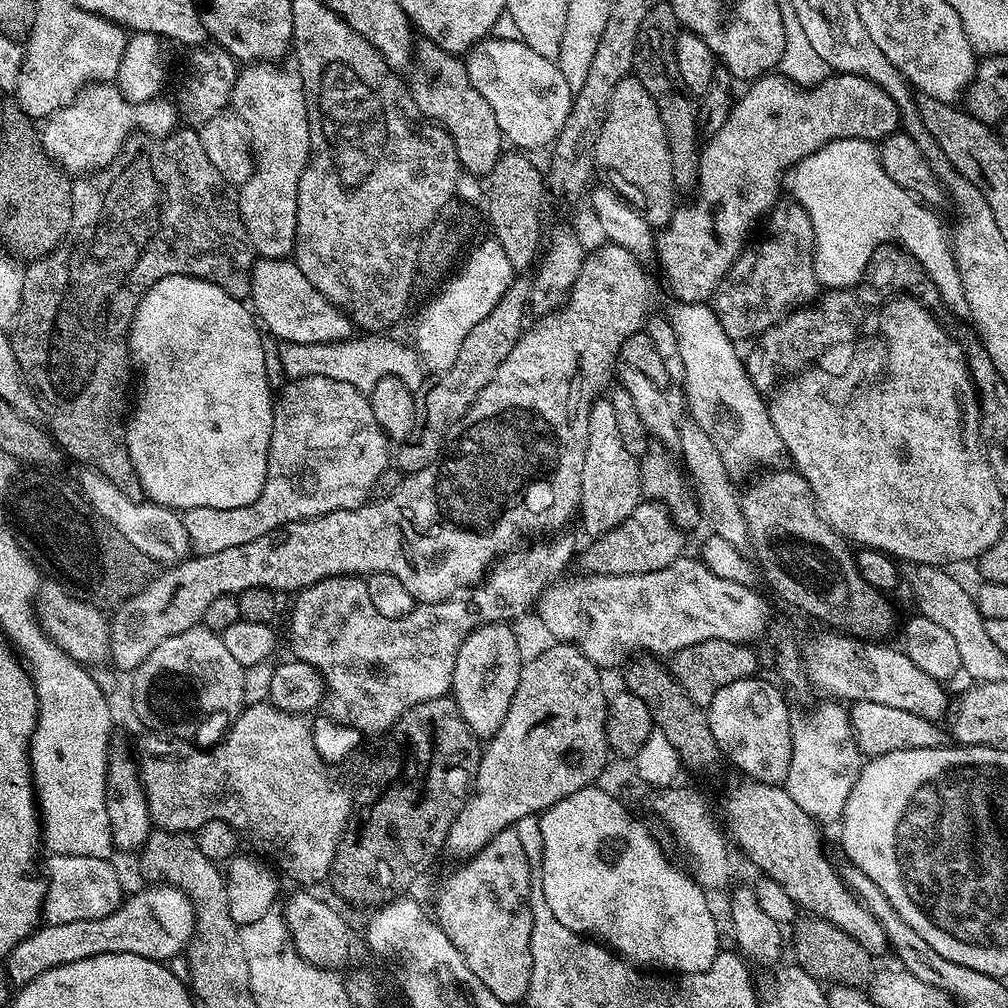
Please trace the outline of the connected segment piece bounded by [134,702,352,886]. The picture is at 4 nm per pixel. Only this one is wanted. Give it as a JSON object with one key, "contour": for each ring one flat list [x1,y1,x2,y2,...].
{"contour":[[267,702,250,704,231,721,230,727,226,733,224,733,223,739,220,740,219,743,211,746,193,746,191,743,183,740,173,740,159,734,144,734,144,737,136,744,134,759,140,773,140,785,144,788,144,801,147,804,148,815,151,823,155,825,157,829,165,832,187,832,192,834,206,822,221,820,232,828,235,828,237,833,243,834,245,837,248,835,249,838,269,856,267,859,271,861,281,873,284,871,292,880,301,880,301,882,304,883,301,885,312,886,308,884,314,883,315,880,322,879,323,881,325,877,329,875,331,864,334,862,335,858,338,838,340,838,342,829,344,829,346,825,346,820,350,818,352,792,349,791,349,789,344,789,343,786,328,773,328,770,330,770,329,765,325,763,325,760,319,756,318,750,315,749,314,738,312,737,312,724,307,715,283,712,274,707,273,704]]}

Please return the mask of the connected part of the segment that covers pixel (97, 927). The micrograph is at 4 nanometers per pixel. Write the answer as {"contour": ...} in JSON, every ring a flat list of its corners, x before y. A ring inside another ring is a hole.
{"contour":[[168,884,144,887,148,888,134,893,129,900,127,897,113,912,106,914,106,918,65,924,45,923,25,940,19,940,6,957,13,982,16,986,23,986,48,968,111,952,145,956,161,962,171,961,171,956,179,952,181,955,196,933,196,911,192,909,190,898]]}

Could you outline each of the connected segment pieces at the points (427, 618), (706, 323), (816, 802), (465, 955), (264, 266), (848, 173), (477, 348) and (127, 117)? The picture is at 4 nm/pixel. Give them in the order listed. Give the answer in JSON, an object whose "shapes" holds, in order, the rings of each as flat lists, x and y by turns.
{"shapes":[[[327,576,295,593,291,655,319,670,326,689,322,696,323,715,333,718,343,727,356,728,361,734,384,734,402,713,416,704,448,696,452,691,459,646,474,628,473,605,460,599,449,598,437,604,424,604,424,624,408,624,386,618,374,610,368,581,362,576]],[[679,302,673,303,672,313,669,314,668,320,672,323,672,336,676,339,676,348,680,351,680,368,684,371,684,396,688,399,688,416,693,424,696,424,709,436,711,442,721,453,727,453,729,448,730,451,736,455,736,460,740,464,768,464,764,466,776,466,776,464,785,455,784,443,782,438,778,438,778,430,774,430,774,422,770,418,768,413,768,404,762,395,762,392,756,388,754,382,748,377,747,370,745,368,745,361,742,356,736,353,737,345,732,339,722,330,722,324,718,322,715,312,712,311,711,307,707,303,701,302,698,304,681,304]],[[828,702,832,704,820,704,808,712,808,721,792,725,792,757,788,767,788,777,784,779,782,787,788,791,790,798,802,806,806,815,821,825,835,825,844,815,844,807,850,798,850,790,854,786,862,767,862,753,852,733,852,721,850,712,843,703]],[[510,826,471,857,457,872,452,872,444,880,440,888,440,897,436,900,435,919,440,928,454,942,458,954,482,978,482,986,501,1000,504,1005,512,1006,519,1000,523,1001,528,995,530,974,532,973,532,951,530,950,530,934,532,933,532,909,528,906,528,894,534,884,534,869,530,865,527,854,522,850,515,827]],[[268,257,255,259,251,278,250,302,253,311,275,339,290,343,322,344,353,337,354,325,349,317,324,295,318,294,293,261]],[[831,140,814,152,802,158,790,176,795,203,802,206,812,223,816,250,812,257,816,279,825,289,853,288,864,279,873,256,887,240,897,240,897,245,903,246,913,260,924,269,936,295,940,297,943,307,952,312,965,311,966,294,962,290,962,278,958,274,958,266,954,262,949,233,940,225,931,207,925,206,911,193,898,186,886,170,882,170,880,153,875,143,867,140]],[[509,290,498,306,491,311,491,315,466,335,461,346,466,354,462,358,456,358,451,368,437,375,436,385,424,396,424,424,414,423,411,432,402,439,399,454,400,463,404,468,419,468,421,464,425,464,436,449,440,428,444,427,449,417,456,416,456,413,464,410,464,406,472,400,472,396,476,395,476,389,480,388,485,380,494,377,506,354,510,354,510,350,522,335,520,323,524,320,524,308,526,312,525,297,521,293,519,296,515,290]],[[93,82,76,93,76,99,64,105,60,111,47,117,45,128,40,132,44,153,56,161,66,172,90,174,112,163,121,153,128,134,137,128,149,132,152,138,168,135,178,124,178,112,165,98,147,100,139,104,130,102,112,82]]]}

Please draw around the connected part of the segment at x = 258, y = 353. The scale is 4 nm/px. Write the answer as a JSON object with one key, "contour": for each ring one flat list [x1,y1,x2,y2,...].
{"contour":[[167,276,156,281,136,305,132,325,128,328,128,359,131,367,140,371,140,389,136,392,136,409,131,409,126,424,126,443,134,470,138,474,141,493,151,503,169,510,190,508,241,508,250,506,260,497,266,482,268,469,268,447,272,433,272,405,274,390,267,384,266,367,263,362,263,340,261,325,243,299,231,296,224,288,210,280,199,280,193,276]]}

